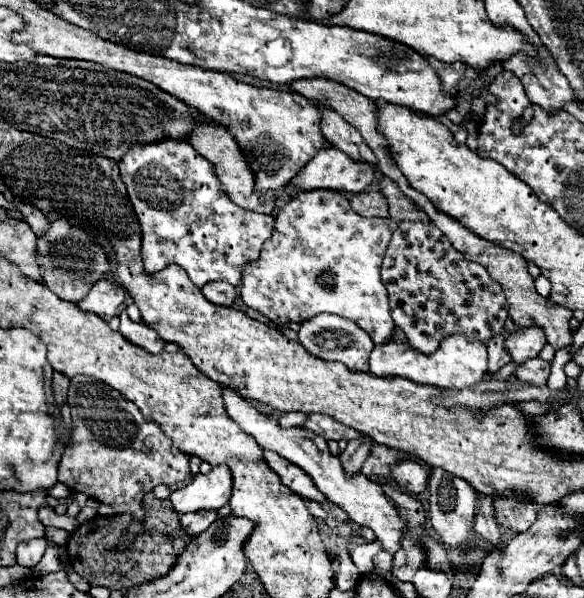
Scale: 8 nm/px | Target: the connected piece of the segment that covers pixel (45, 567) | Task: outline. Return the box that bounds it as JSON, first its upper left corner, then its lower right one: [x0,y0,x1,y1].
[33,542,61,576]

